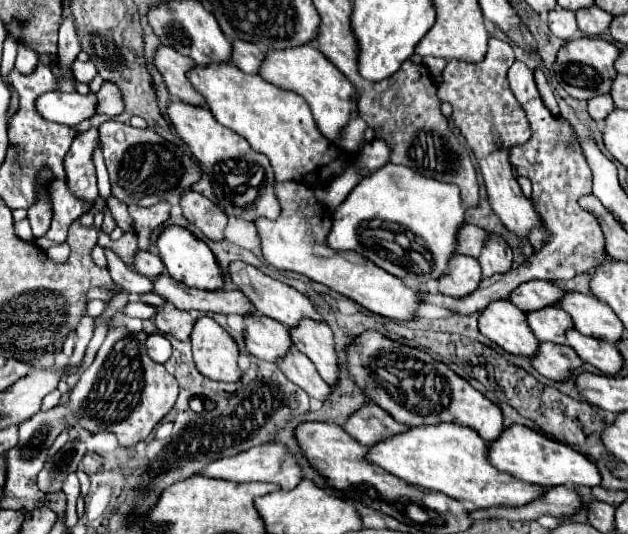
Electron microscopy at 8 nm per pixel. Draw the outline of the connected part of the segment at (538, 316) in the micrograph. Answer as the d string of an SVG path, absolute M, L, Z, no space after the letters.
M543 307L527 313L527 325L539 341L565 343L565 331L573 327L573 321L559 307Z

